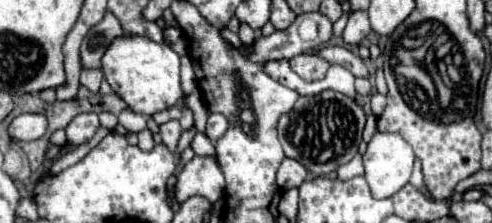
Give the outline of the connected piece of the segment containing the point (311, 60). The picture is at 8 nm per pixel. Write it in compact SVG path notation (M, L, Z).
M303 53L303 55L297 55L291 59L291 67L293 71L305 79L305 81L317 81L317 79L323 79L327 69L329 69L329 63L319 57L319 55L311 55L311 53Z

